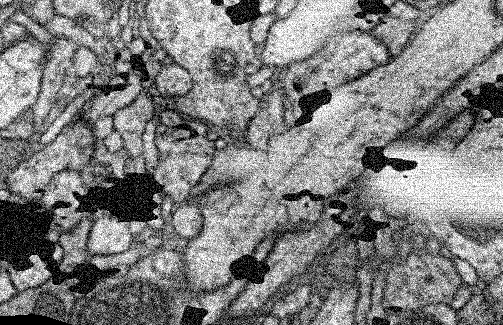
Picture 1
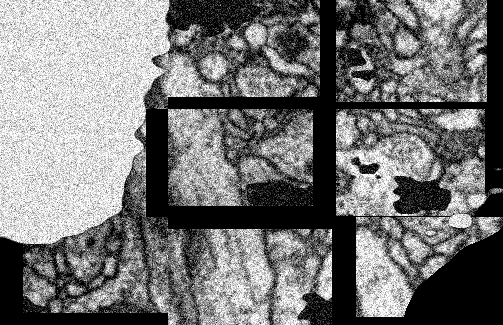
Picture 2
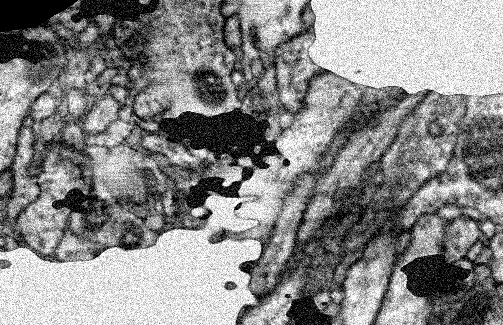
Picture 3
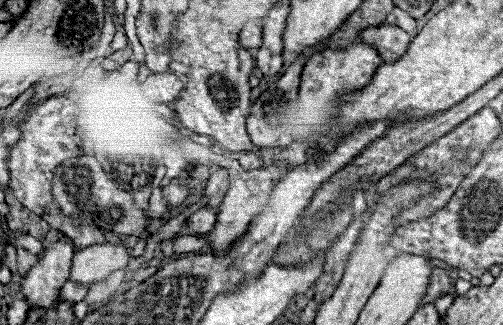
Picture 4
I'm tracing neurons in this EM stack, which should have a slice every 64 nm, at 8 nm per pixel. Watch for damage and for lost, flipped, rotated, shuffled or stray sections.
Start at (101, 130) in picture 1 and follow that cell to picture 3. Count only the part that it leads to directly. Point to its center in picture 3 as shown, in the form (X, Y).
(97, 154)

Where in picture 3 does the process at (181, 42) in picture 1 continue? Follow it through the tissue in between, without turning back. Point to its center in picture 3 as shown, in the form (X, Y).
(185, 35)

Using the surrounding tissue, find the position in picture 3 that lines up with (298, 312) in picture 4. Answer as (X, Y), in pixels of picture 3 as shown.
(328, 282)

